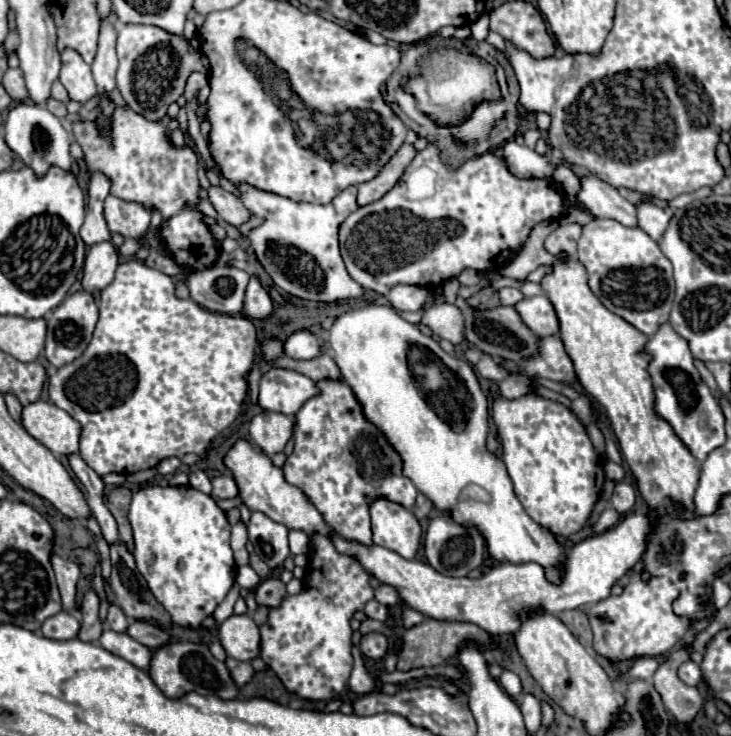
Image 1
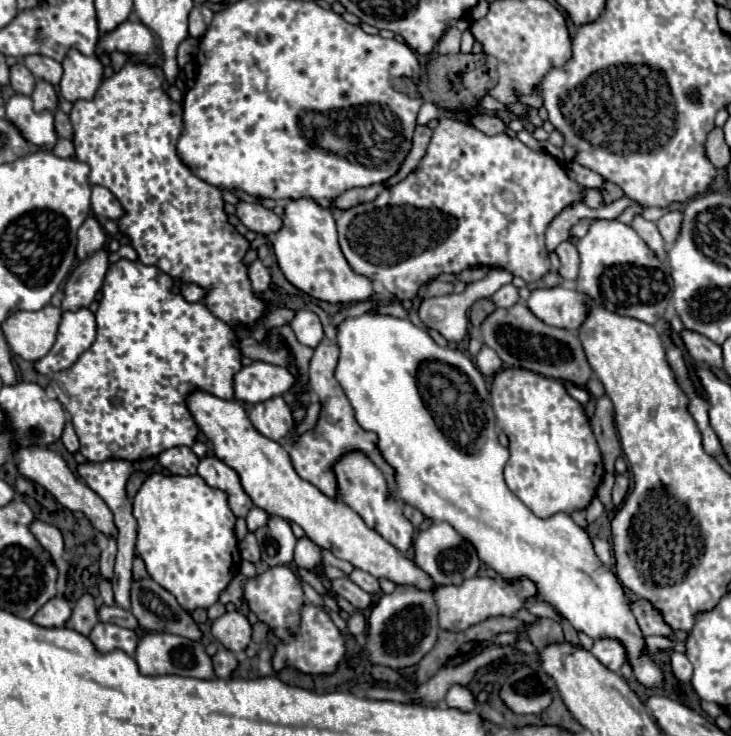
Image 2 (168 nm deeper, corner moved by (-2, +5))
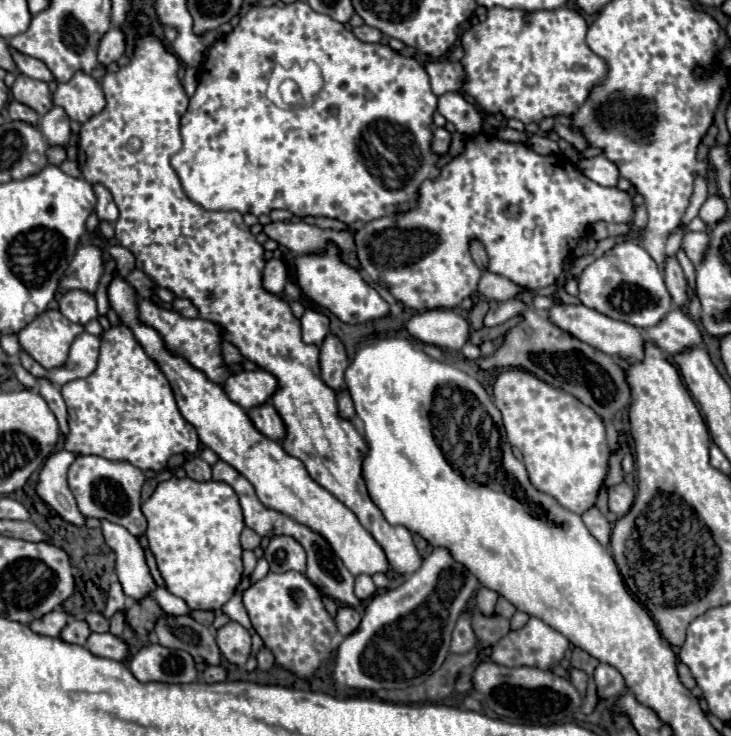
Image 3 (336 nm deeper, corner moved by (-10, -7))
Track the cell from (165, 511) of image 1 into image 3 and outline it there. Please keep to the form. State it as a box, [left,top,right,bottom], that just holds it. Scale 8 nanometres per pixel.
[141,478,244,610]

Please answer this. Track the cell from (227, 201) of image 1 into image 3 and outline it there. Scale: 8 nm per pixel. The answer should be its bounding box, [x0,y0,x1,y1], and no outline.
[264,222,354,256]

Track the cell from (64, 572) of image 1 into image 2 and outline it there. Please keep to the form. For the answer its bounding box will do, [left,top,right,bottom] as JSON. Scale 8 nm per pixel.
[30,520,68,574]

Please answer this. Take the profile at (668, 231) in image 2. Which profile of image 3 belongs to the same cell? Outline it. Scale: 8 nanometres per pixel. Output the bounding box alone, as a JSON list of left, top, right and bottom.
[680,232,708,264]

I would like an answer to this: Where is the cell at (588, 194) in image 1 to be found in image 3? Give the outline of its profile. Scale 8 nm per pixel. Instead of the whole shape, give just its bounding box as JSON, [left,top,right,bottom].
[664,256,686,308]

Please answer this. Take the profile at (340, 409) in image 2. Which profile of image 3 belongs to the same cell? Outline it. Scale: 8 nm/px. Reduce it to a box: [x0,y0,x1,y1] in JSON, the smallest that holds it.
[320,334,348,392]

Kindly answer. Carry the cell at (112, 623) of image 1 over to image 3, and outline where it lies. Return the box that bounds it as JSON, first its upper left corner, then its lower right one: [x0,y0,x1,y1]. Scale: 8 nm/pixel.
[68,456,146,538]

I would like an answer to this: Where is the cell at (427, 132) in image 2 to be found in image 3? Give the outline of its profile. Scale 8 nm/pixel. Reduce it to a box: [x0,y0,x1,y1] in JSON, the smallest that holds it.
[432,128,452,156]

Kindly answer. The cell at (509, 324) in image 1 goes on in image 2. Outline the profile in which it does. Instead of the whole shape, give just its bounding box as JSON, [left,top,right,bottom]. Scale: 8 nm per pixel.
[480,302,592,388]

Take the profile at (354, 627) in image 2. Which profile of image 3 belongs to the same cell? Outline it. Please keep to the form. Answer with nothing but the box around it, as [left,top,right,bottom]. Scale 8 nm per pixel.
[336,606,362,636]

